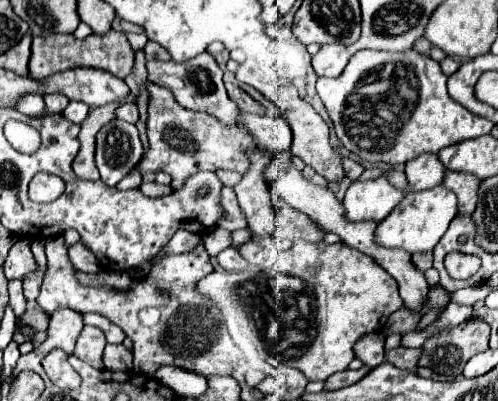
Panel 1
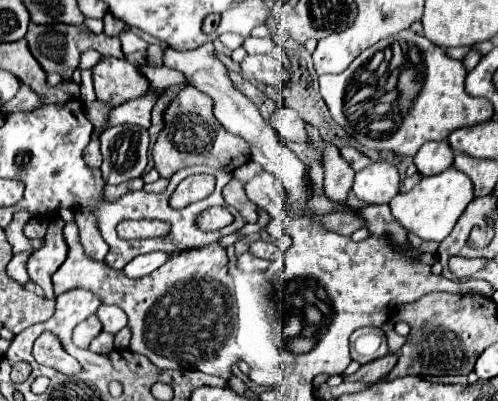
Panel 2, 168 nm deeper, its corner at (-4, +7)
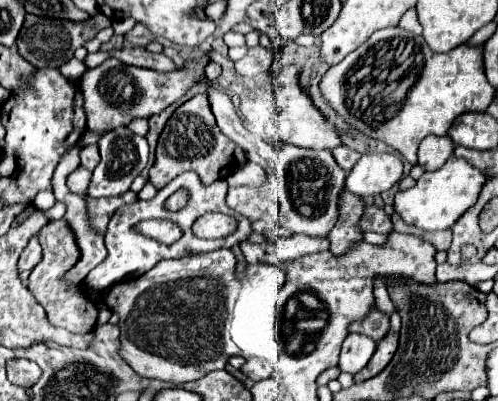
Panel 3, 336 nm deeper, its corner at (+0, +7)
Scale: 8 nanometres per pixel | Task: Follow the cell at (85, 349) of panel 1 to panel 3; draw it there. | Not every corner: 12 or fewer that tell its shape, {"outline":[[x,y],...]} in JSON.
{"outline":[[63,219],[39,231],[41,261],[29,291],[55,327],[89,333],[95,303],[69,291],[63,273],[79,259]]}

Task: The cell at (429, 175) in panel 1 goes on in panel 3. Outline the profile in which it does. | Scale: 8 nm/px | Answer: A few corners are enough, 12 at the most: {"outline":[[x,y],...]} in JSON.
{"outline":[[437,135],[421,141],[417,157],[425,171],[437,171],[453,155],[453,141]]}

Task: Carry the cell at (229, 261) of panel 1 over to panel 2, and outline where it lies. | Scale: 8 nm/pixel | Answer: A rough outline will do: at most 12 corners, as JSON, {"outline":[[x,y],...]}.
{"outline":[[251,253],[239,255],[237,265],[243,271],[261,269],[261,259]]}

